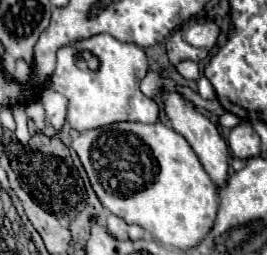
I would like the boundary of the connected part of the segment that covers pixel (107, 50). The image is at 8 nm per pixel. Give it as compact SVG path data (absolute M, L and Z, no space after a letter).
M96 34L58 50L58 64L42 90L56 90L68 98L66 122L78 130L90 130L108 126L114 122L158 122L160 106L152 98L146 98L138 82L148 70L146 54L136 44L122 44L110 34Z

